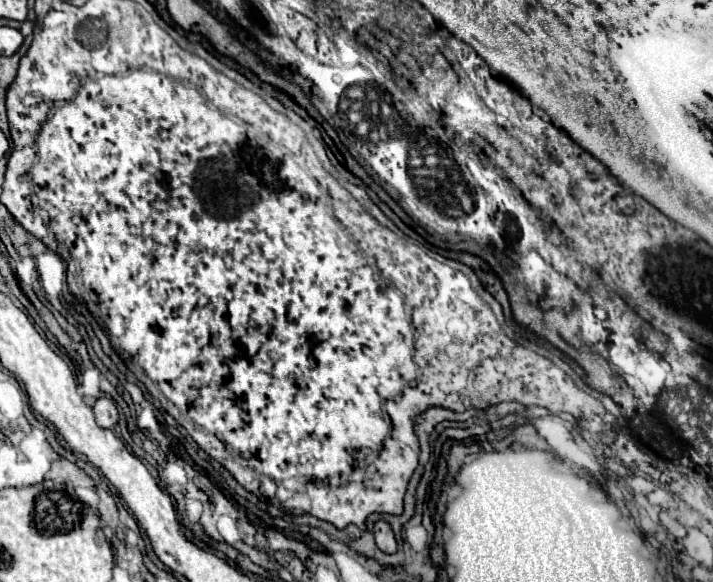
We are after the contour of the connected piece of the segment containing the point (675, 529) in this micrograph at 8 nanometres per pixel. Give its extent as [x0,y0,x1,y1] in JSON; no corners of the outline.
[660,513,686,539]

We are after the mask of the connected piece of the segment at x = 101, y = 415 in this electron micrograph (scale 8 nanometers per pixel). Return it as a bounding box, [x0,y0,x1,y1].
[94,397,118,429]

